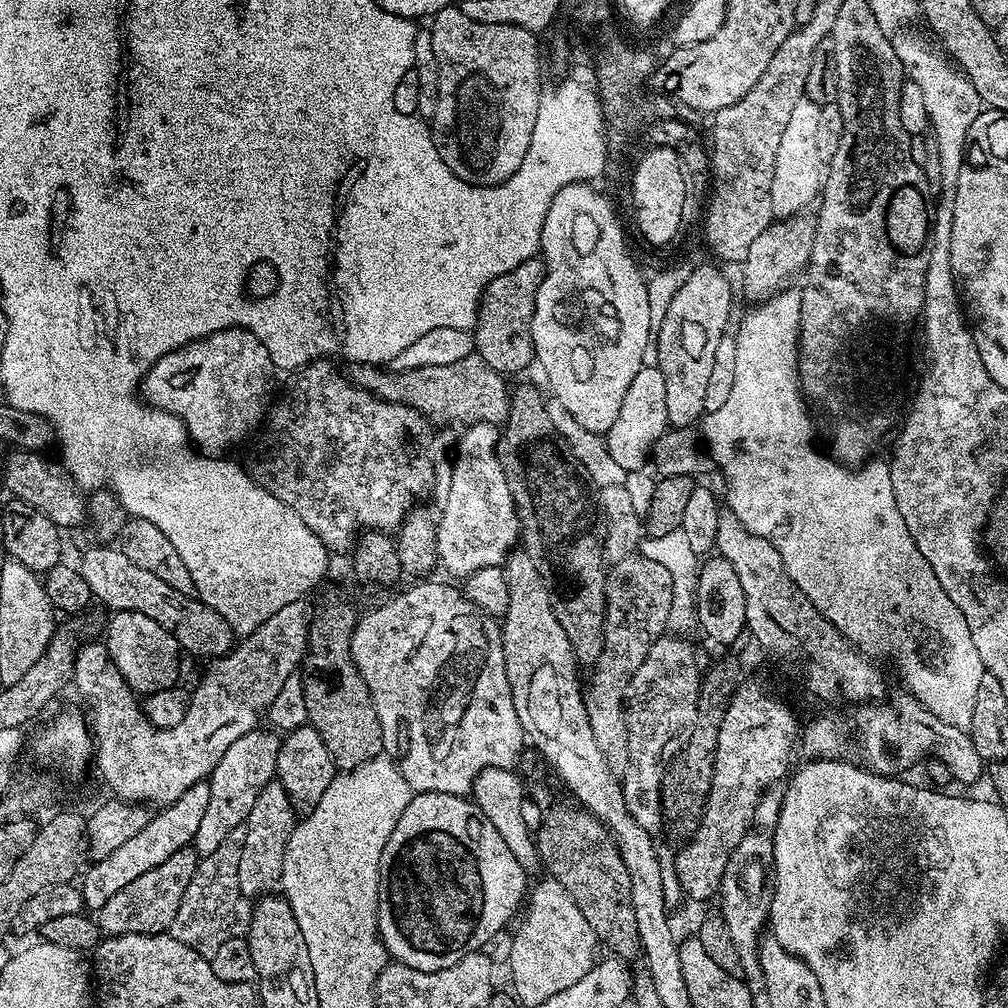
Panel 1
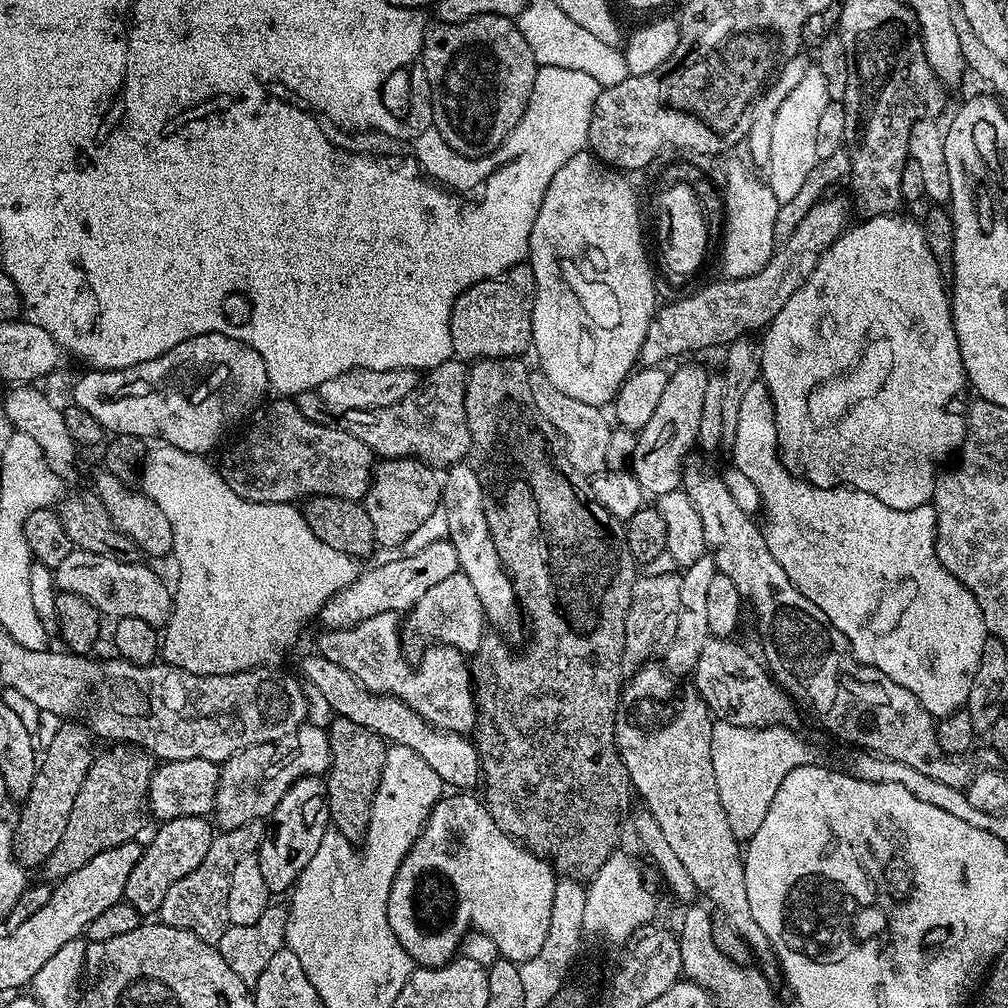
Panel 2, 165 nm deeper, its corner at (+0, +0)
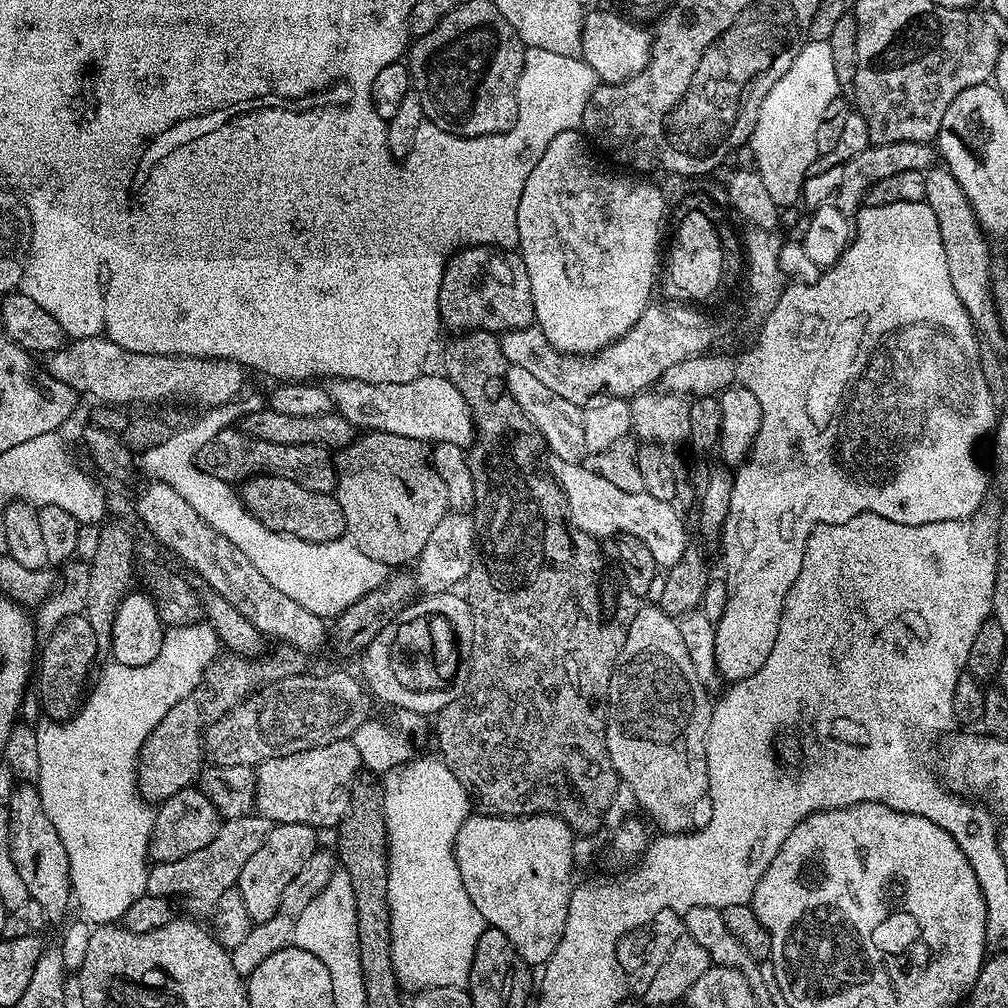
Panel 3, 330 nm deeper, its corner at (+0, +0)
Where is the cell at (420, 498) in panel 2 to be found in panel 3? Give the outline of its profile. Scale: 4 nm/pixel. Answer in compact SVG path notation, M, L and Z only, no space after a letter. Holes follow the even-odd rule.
M365 431L352 443L335 453L336 486L334 495L342 514L346 517L346 536L366 558L374 558L376 564L408 566L422 554L434 526L450 511L446 498L446 486L432 465L432 458L425 441L402 438L402 434Z

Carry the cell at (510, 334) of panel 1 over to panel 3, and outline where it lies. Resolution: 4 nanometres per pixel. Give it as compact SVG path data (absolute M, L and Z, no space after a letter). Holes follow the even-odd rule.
M464 246L451 253L438 290L438 306L443 327L453 328L451 331L456 334L462 332L503 334L533 327L536 319L526 262L520 257L519 251L505 250L500 246Z

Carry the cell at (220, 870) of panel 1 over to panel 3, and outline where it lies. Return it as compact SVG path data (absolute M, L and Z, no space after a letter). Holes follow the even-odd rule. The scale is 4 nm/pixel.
M259 814L224 820L210 846L202 846L202 850L194 850L194 854L186 854L186 858L174 862L153 863L148 869L147 895L166 896L178 904L180 900L189 917L211 917L214 906L218 906L218 898L222 898L226 890L236 887L236 879L242 874L242 866L246 866L246 858L251 858L258 846L266 842L273 826L273 821Z

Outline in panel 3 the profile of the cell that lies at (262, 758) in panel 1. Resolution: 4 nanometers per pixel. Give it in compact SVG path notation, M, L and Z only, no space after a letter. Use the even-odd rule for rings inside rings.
M339 740L314 750L270 758L255 769L255 811L276 824L308 824L317 830L335 829L346 814L346 806L350 806L352 786L361 772L359 754L352 740Z

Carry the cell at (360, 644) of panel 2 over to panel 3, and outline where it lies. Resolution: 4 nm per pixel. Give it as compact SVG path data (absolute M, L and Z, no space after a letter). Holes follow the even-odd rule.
M152 480L137 496L134 496L134 512L137 517L140 515L141 520L148 526L149 530L170 551L174 552L180 559L185 560L209 584L210 587L208 588L213 593L226 598L242 614L243 618L249 619L264 638L273 636L276 642L283 642L287 647L297 648L305 654L318 651L327 640L329 643L330 628L329 625L328 628L324 625L327 624L325 617L306 610L306 606L298 606L298 602L294 602L294 598L282 594L282 590L278 590L278 586L274 586L272 580L266 578L266 574L262 570L258 570L258 566L254 562L250 562L248 555L238 546L234 546L234 542L230 538L226 538L224 532L214 530L214 526L207 524L196 513L194 506L190 506L190 502L186 502L186 498L182 498L182 494L178 494L178 490L174 490L157 480Z

